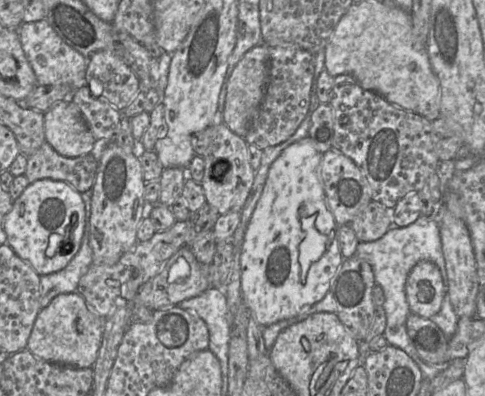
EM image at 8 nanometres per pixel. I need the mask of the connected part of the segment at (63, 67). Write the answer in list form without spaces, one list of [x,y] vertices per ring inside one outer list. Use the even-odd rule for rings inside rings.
[[[45,20],[22,23],[18,28],[22,49],[39,85],[68,85],[72,90],[86,86],[88,58],[67,45]]]

